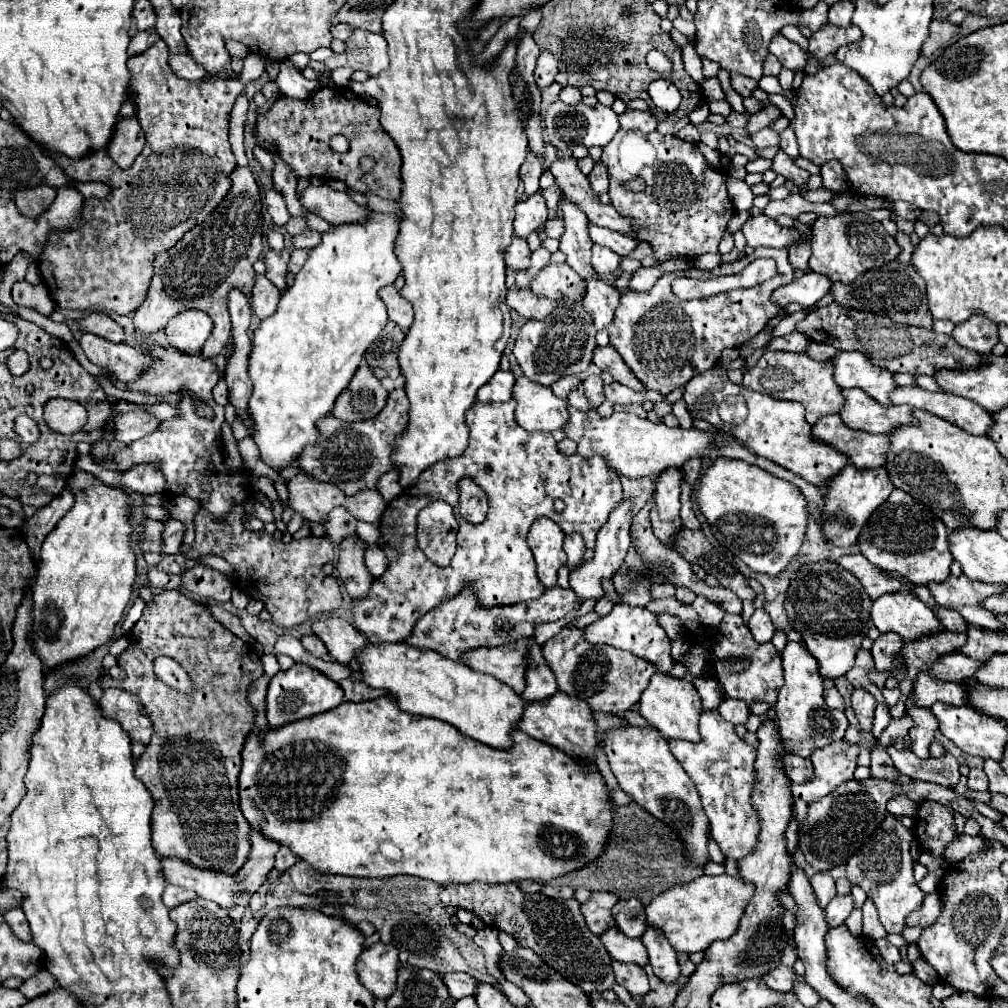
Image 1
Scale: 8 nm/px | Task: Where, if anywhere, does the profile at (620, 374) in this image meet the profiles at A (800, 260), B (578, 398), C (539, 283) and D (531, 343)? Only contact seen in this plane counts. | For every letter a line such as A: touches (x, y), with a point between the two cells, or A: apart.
A: apart
B: apart
C: apart
D: touches (592, 353)

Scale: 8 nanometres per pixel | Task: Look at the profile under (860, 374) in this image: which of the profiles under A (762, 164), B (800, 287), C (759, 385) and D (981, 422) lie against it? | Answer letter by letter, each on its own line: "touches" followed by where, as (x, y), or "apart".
A: apart
B: apart
C: touches (837, 384)
D: touches (889, 394)

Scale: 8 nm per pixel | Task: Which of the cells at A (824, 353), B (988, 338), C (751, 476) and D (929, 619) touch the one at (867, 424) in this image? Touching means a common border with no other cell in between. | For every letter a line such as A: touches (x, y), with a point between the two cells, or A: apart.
A: apart
B: apart
C: apart
D: apart

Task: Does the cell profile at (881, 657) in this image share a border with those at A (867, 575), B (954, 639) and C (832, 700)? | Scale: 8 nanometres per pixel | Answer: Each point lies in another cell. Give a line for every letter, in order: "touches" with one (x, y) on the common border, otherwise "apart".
A: apart
B: touches (901, 651)
C: apart

